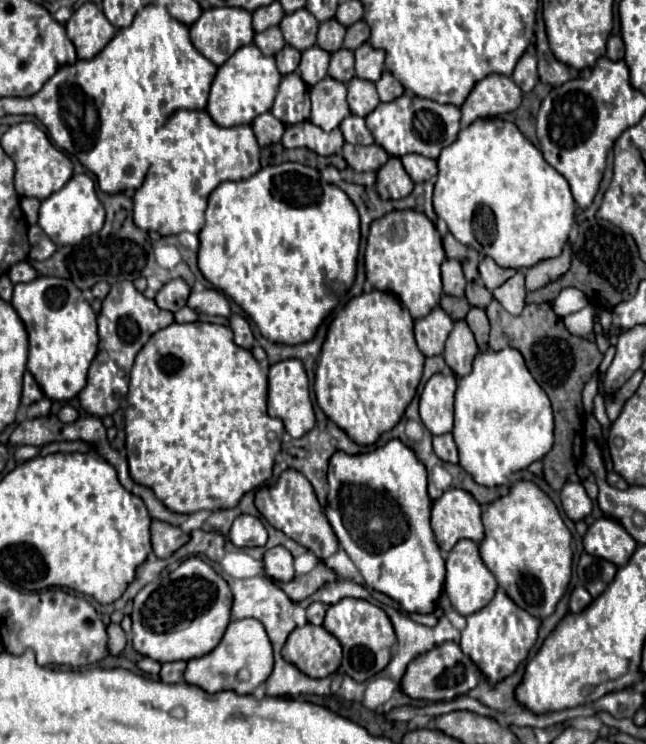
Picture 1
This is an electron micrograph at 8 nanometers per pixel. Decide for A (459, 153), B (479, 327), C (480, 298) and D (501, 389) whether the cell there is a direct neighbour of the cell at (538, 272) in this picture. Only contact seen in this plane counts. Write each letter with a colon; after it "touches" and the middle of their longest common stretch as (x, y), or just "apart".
A: touches (551, 257)
B: apart
C: apart
D: apart

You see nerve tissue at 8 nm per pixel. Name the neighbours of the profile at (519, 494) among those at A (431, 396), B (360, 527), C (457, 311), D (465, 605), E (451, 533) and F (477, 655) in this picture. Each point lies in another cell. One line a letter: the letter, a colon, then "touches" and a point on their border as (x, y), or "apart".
A: apart
B: apart
C: apart
D: touches (486, 566)
E: touches (483, 526)
F: touches (518, 605)

